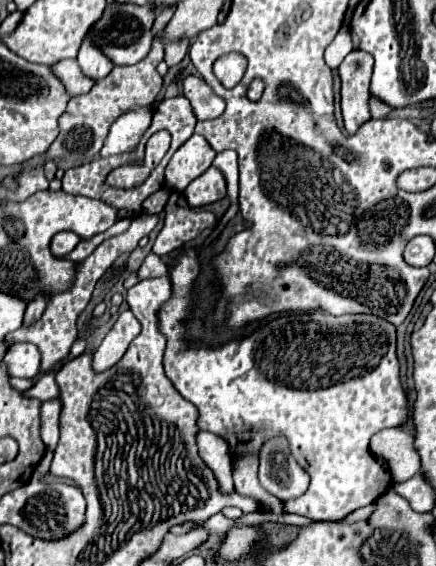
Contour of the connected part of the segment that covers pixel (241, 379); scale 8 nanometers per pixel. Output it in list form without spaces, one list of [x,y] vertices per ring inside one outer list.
[[[192,248],[184,250],[184,254],[178,258],[178,260],[172,260],[170,262],[170,278],[172,278],[172,296],[170,300],[166,300],[162,304],[162,308],[158,310],[158,330],[162,332],[162,336],[166,338],[166,350],[164,350],[164,372],[166,376],[172,380],[174,388],[180,392],[180,396],[188,402],[192,402],[198,412],[200,412],[200,418],[198,418],[198,426],[200,430],[208,430],[208,432],[214,432],[218,434],[220,438],[228,440],[230,444],[230,452],[232,452],[232,458],[240,458],[242,454],[246,452],[252,452],[252,454],[258,454],[258,448],[272,436],[286,436],[288,442],[290,442],[290,450],[294,454],[294,458],[300,462],[300,466],[310,474],[312,482],[310,482],[310,488],[308,492],[304,492],[302,496],[284,501],[284,510],[286,514],[300,514],[300,516],[306,516],[310,520],[316,520],[316,522],[340,522],[344,520],[350,512],[362,508],[362,506],[368,506],[372,504],[378,496],[382,496],[390,484],[392,484],[392,476],[390,476],[390,470],[386,466],[386,462],[382,458],[376,458],[370,448],[368,448],[368,442],[370,438],[384,430],[384,428],[396,428],[396,426],[402,426],[406,424],[408,420],[408,398],[406,398],[406,392],[400,384],[400,362],[398,362],[398,356],[396,356],[396,328],[392,324],[388,324],[386,320],[378,318],[378,316],[372,316],[372,314],[344,314],[344,316],[330,316],[326,312],[308,312],[308,314],[296,314],[296,312],[290,312],[290,314],[280,314],[276,318],[270,318],[266,324],[262,324],[260,328],[252,330],[246,338],[238,340],[238,338],[232,338],[230,342],[222,344],[222,346],[216,346],[216,348],[210,348],[206,344],[186,344],[186,322],[188,318],[192,316],[192,310],[196,308],[196,298],[194,298],[194,282],[200,274],[200,260],[196,256],[196,252]]]

